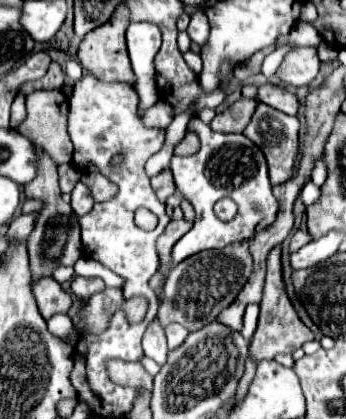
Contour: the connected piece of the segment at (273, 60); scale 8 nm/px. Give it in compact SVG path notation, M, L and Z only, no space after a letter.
M283 46L283 48L277 48L277 50L273 50L271 54L267 54L265 60L263 60L263 66L261 66L261 74L263 74L265 78L271 78L271 76L275 74L275 70L279 68L285 52L289 52L289 50L291 50L291 46Z

